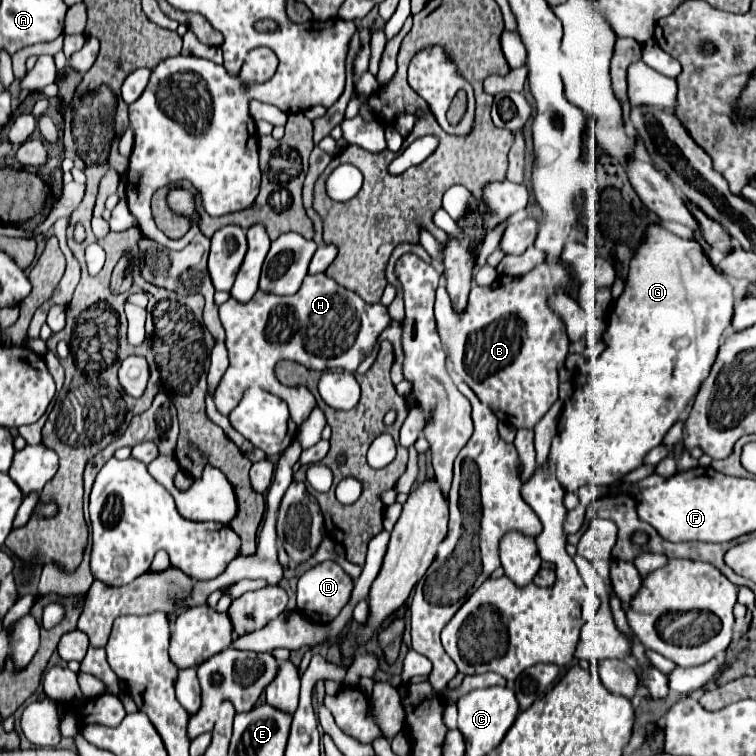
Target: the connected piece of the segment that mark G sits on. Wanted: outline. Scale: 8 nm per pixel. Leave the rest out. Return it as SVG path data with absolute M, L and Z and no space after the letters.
M663 224L649 226L647 232L645 232L645 240L639 244L639 248L637 248L637 252L631 260L625 290L619 296L619 300L613 304L609 328L605 332L607 350L603 352L603 356L599 360L591 362L591 368L589 368L587 376L577 376L575 378L575 384L577 384L575 392L563 406L563 412L561 412L561 418L559 418L559 424L557 424L557 432L555 432L553 442L551 442L551 452L549 452L551 460L549 462L553 464L555 478L559 480L559 484L567 492L575 492L579 486L589 484L589 482L597 484L597 486L609 486L609 484L617 482L621 476L629 474L629 470L635 470L641 464L641 460L629 460L629 448L655 448L655 446L662 443L665 434L679 420L679 414L685 410L689 398L693 398L697 394L703 378L707 378L707 372L711 370L711 366L715 362L715 356L717 356L717 350L719 350L721 334L725 332L725 328L731 326L731 318L733 318L733 286L725 280L723 274L719 274L715 270L715 266L703 254L703 248L697 242L683 240L683 238L675 236Z

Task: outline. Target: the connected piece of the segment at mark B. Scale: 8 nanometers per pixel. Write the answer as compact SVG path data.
M539 264L525 276L511 278L499 276L491 286L473 286L469 302L463 312L455 312L444 286L439 286L435 296L435 322L437 332L447 354L449 372L461 376L461 380L475 392L475 396L493 410L493 414L515 428L535 428L543 414L557 400L557 372L567 358L567 334L563 322L547 306L547 296L555 290L563 290L571 280L571 274L561 264Z

